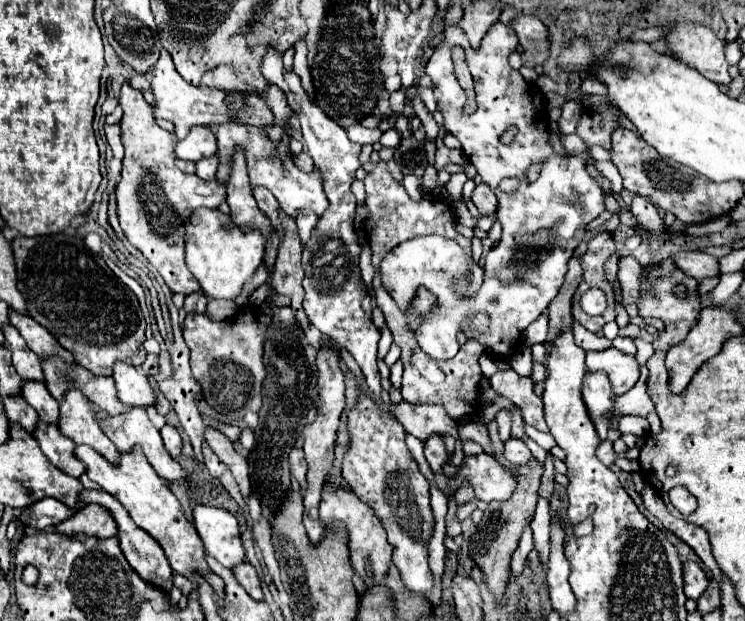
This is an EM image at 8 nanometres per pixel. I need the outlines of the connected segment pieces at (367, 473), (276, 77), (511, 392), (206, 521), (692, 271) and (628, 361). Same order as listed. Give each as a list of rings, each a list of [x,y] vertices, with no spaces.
[[[364,394],[348,412],[348,432],[352,440],[342,462],[342,478],[358,498],[364,498],[374,508],[388,534],[388,542],[394,546],[392,562],[400,570],[406,588],[426,598],[434,586],[428,566],[428,540],[434,530],[434,516],[428,482],[404,444],[406,432],[398,420],[390,418],[384,408]]]
[[[274,46],[266,48],[266,54],[262,56],[260,64],[262,76],[280,86],[286,96],[288,104],[292,110],[298,114],[300,124],[302,124],[302,134],[306,140],[306,148],[310,156],[314,158],[316,168],[322,172],[324,178],[324,190],[330,200],[328,210],[324,216],[320,216],[316,230],[312,232],[310,242],[304,246],[302,254],[302,266],[306,272],[306,278],[302,282],[304,286],[304,312],[308,314],[310,322],[326,336],[330,336],[336,344],[346,348],[360,370],[366,376],[366,386],[370,394],[380,400],[382,386],[380,386],[380,374],[376,366],[376,348],[380,340],[380,332],[372,324],[372,304],[370,304],[370,294],[366,286],[362,284],[360,268],[358,268],[358,254],[360,246],[356,244],[356,234],[354,234],[354,210],[356,210],[356,198],[350,192],[350,184],[354,180],[354,172],[360,168],[358,154],[362,150],[360,144],[352,142],[342,126],[336,126],[306,94],[306,90],[300,84],[300,76],[292,70],[286,70],[282,64],[282,52],[276,50]]]
[[[512,368],[496,372],[490,378],[490,386],[494,388],[496,394],[508,398],[522,414],[524,422],[534,426],[540,432],[548,432],[548,426],[544,422],[544,412],[542,412],[542,398],[534,394],[534,384],[528,378],[518,376]]]
[[[196,504],[194,524],[196,524],[198,536],[204,542],[206,554],[216,558],[222,566],[234,568],[244,560],[238,520],[232,512],[216,506]]]
[[[678,252],[672,258],[680,270],[684,270],[688,276],[696,278],[698,282],[704,278],[720,276],[718,260],[704,252]]]
[[[614,346],[600,350],[600,352],[588,352],[586,366],[590,372],[598,372],[598,370],[606,372],[610,382],[612,382],[614,394],[628,392],[640,376],[636,358],[618,352]]]

